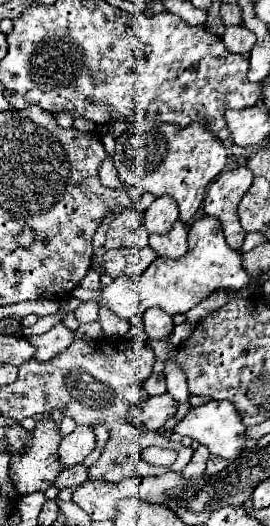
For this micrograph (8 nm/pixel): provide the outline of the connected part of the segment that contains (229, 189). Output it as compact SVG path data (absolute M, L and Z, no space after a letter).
M249 167L225 171L211 183L203 203L205 213L221 221L225 239L235 251L241 251L241 245L245 239L245 231L239 223L237 207L243 195L247 193L247 189L251 187L251 183L253 183L253 173Z

